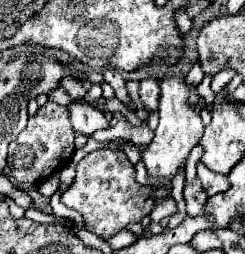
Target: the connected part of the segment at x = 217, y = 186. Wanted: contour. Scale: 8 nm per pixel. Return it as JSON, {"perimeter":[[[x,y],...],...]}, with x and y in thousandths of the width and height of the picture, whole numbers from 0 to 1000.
{"perimeter":[[[820,642],[804,650],[804,705],[820,713],[829,752],[837,752],[853,776],[927,752],[927,728],[935,728],[927,689],[886,689],[886,681],[869,681],[853,657],[837,657],[837,650],[820,650]]]}

